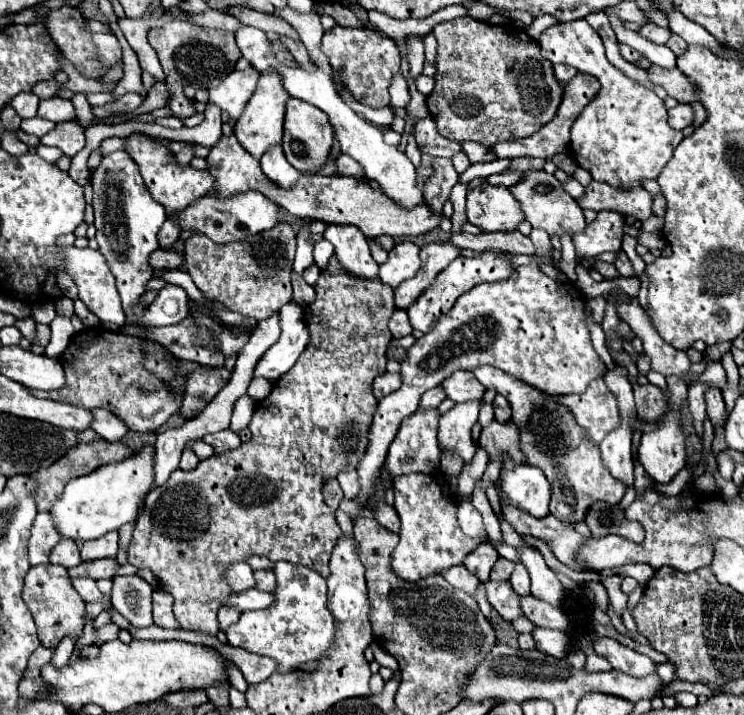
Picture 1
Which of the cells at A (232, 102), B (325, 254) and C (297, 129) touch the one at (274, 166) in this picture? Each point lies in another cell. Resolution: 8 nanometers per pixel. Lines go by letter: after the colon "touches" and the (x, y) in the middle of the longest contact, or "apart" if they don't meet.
A: apart
B: apart
C: touches (288, 160)

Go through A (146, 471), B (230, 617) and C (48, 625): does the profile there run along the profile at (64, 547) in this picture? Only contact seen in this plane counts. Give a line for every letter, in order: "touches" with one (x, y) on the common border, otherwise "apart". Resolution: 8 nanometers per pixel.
A: touches (68, 538)
B: apart
C: touches (59, 564)

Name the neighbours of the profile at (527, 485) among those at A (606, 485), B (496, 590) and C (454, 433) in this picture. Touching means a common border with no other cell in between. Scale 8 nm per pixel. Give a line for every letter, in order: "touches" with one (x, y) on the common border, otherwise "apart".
A: touches (546, 480)
B: apart
C: apart

